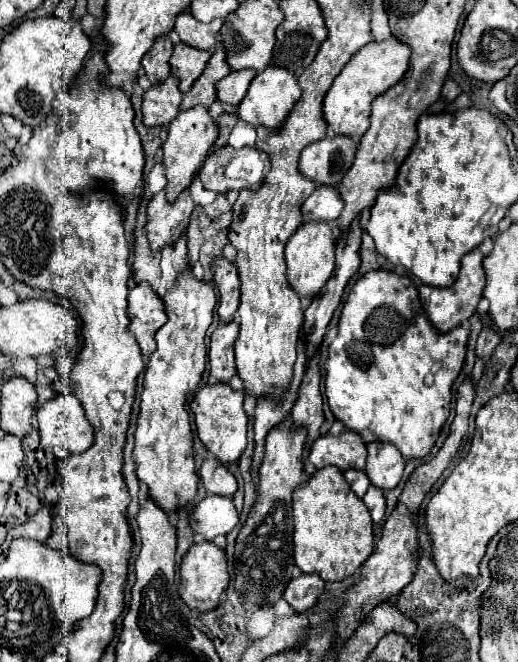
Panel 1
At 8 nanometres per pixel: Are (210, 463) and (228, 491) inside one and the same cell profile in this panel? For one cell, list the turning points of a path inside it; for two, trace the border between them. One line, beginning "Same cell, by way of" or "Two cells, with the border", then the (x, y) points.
Same cell, by way of (208, 484)

